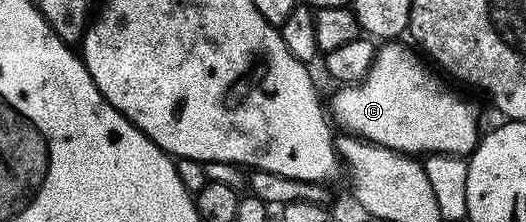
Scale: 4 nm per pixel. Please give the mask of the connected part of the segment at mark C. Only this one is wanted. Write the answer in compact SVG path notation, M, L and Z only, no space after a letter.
M385 41L377 49L376 59L365 78L337 89L340 91L333 96L332 106L330 102L335 125L344 126L340 128L347 133L396 150L399 154L471 155L482 137L475 108L466 99L459 98L439 73L431 74L424 67L425 59L411 45L403 46L402 42Z

